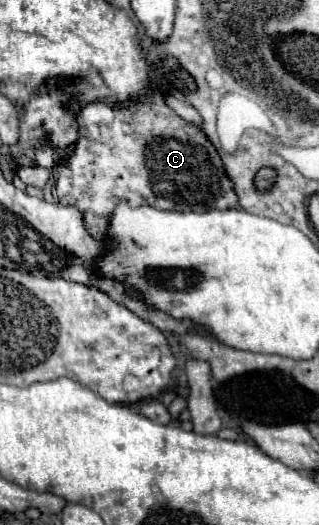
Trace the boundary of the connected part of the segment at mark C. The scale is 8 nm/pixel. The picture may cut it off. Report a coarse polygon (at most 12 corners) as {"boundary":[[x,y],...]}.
{"boundary":[[161,95],[89,103],[61,205],[111,243],[117,201],[237,207],[225,165]]}

